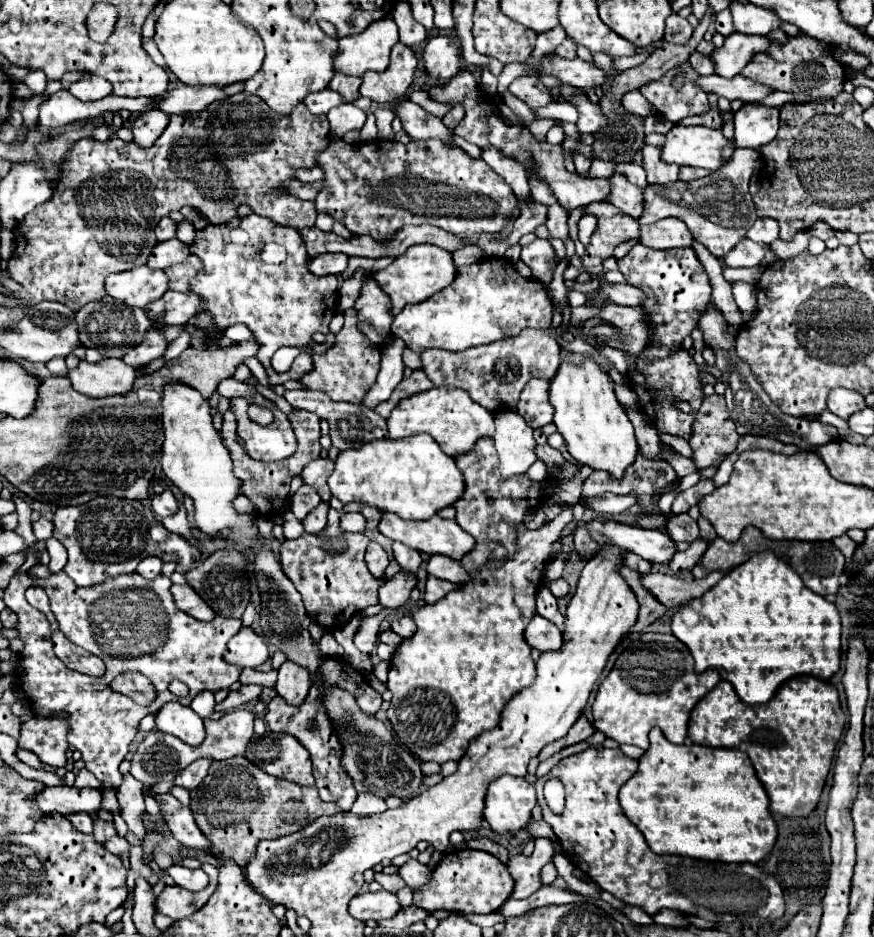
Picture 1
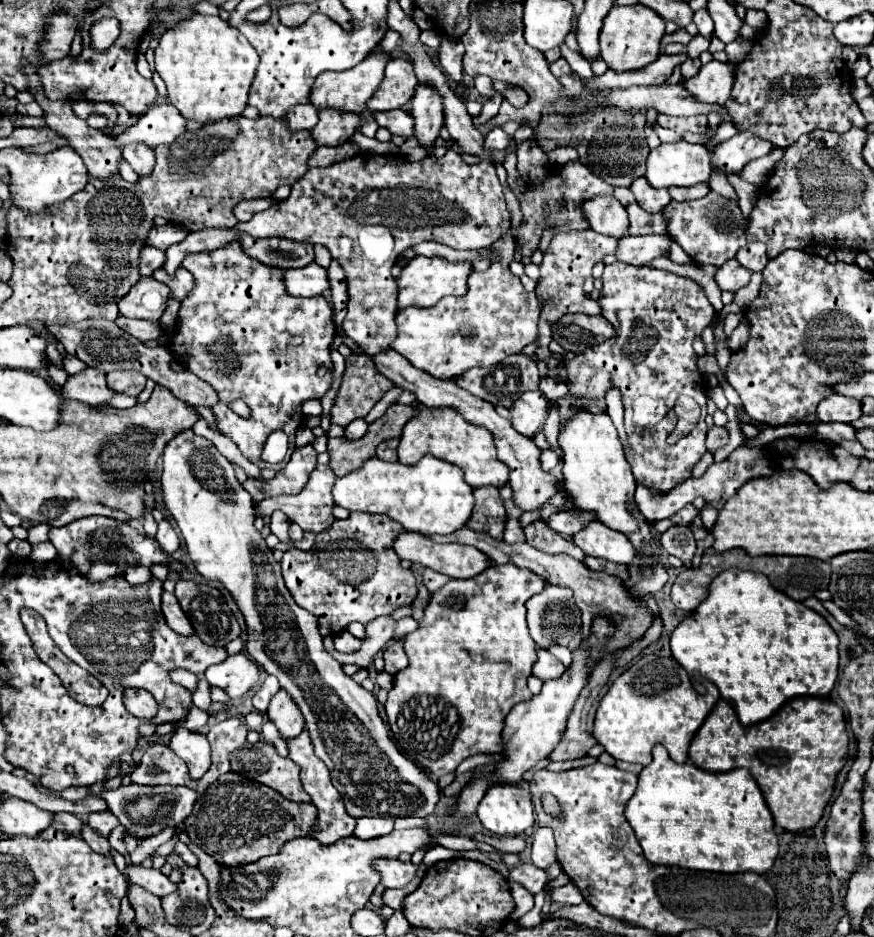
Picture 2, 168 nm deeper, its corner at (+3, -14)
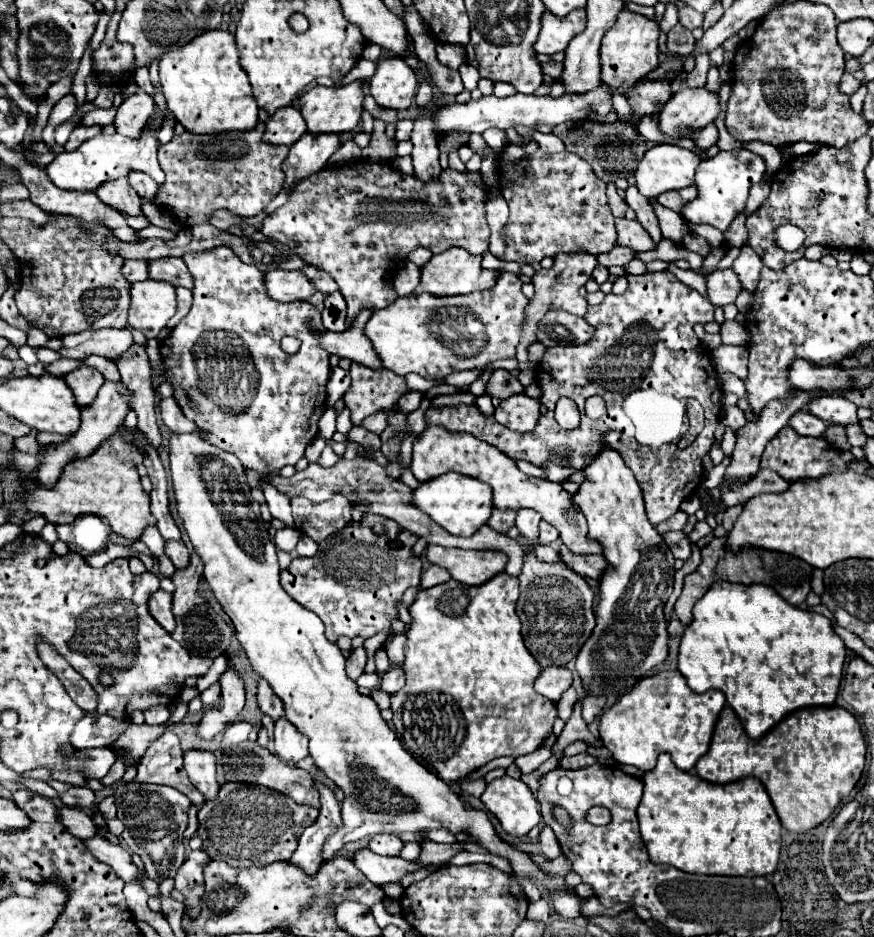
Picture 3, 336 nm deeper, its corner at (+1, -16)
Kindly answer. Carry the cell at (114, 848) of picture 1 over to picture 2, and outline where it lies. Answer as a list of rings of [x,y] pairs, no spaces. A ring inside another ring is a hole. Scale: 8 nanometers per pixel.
[[[83,826],[83,840],[91,846],[91,850],[95,850],[97,854],[103,854],[107,858],[111,858],[111,846],[107,842],[107,838],[101,838],[97,832],[93,832],[89,826]]]

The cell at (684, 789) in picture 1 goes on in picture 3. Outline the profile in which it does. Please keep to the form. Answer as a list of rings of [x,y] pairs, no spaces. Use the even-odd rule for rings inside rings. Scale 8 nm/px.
[[[661,754],[653,770],[643,776],[645,792],[637,808],[641,836],[655,864],[669,864],[683,872],[711,876],[769,876],[775,872],[781,850],[781,822],[763,784],[749,776],[729,784],[707,784],[695,774],[679,770],[669,754]]]

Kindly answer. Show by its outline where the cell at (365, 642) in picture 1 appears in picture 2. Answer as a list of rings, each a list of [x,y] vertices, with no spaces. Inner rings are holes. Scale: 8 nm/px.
[[[343,630],[343,632],[339,632],[335,638],[333,638],[333,642],[335,642],[335,648],[339,650],[339,652],[345,652],[345,654],[353,654],[353,652],[357,652],[359,648],[361,648],[361,638],[355,638],[355,636],[351,636],[347,630]]]

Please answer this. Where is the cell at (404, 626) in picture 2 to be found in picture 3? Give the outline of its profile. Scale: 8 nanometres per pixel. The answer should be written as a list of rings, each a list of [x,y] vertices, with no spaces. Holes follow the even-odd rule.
[[[405,632],[403,634],[393,634],[385,640],[383,648],[387,650],[389,662],[393,666],[401,666],[403,664],[403,644],[405,644]]]

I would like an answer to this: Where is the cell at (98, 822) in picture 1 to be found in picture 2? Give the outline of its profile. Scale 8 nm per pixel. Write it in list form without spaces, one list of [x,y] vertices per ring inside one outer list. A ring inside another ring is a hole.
[[[93,812],[93,814],[89,814],[87,824],[89,824],[91,828],[95,828],[95,832],[99,832],[99,834],[103,834],[103,836],[107,838],[109,832],[111,832],[115,826],[119,826],[119,820],[117,820],[111,812]]]

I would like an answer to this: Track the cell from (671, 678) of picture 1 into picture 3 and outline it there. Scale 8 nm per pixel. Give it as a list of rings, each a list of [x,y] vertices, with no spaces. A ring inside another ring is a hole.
[[[667,670],[641,678],[633,692],[621,696],[613,708],[603,712],[599,732],[605,748],[621,764],[649,772],[655,768],[657,756],[661,752],[669,752],[675,766],[689,772],[709,750],[711,734],[723,706],[723,692],[709,690],[705,694],[695,694],[681,672]]]

